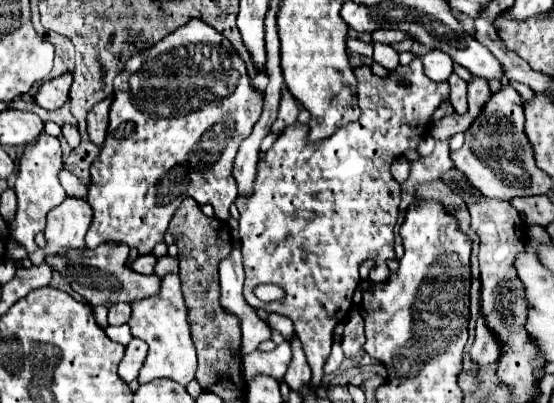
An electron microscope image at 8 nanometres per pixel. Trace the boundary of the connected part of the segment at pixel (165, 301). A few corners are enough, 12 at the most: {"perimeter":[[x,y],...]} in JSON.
{"perimeter":[[179,275],[132,303],[133,337],[150,346],[140,384],[186,386],[198,360]]}

